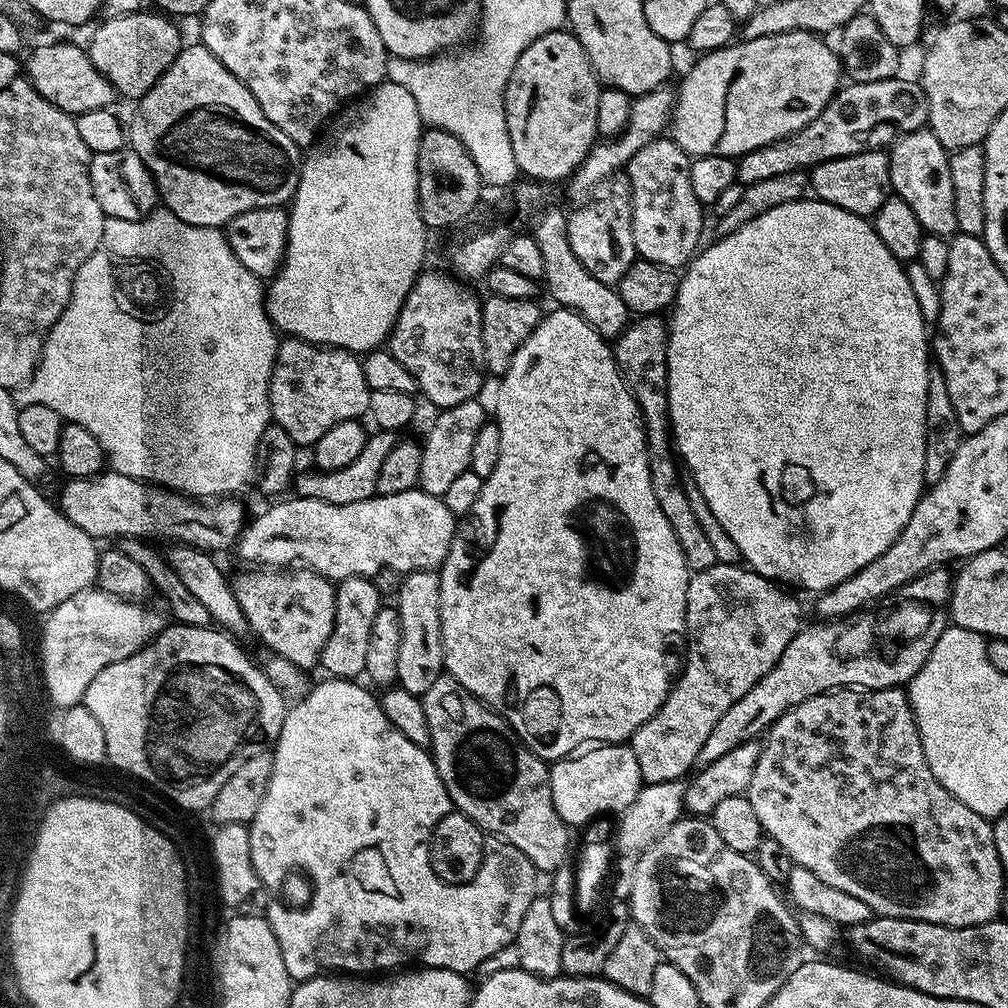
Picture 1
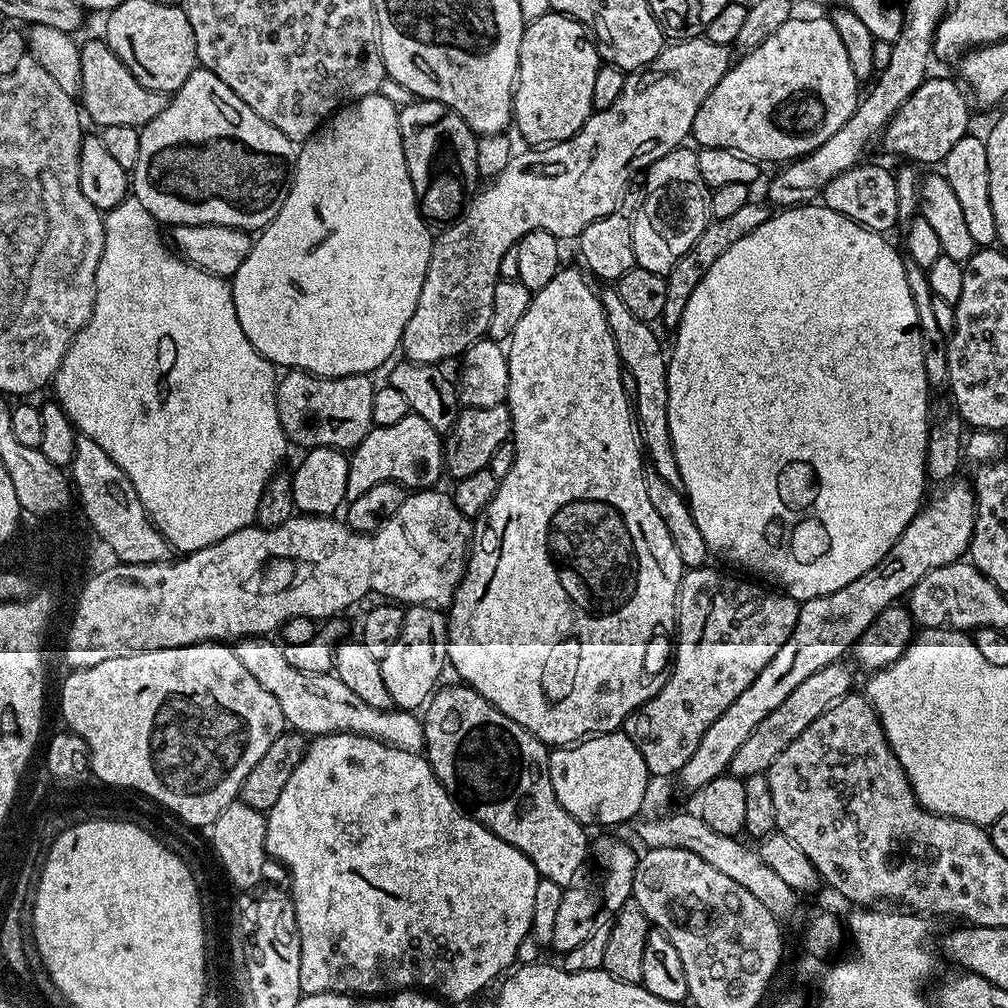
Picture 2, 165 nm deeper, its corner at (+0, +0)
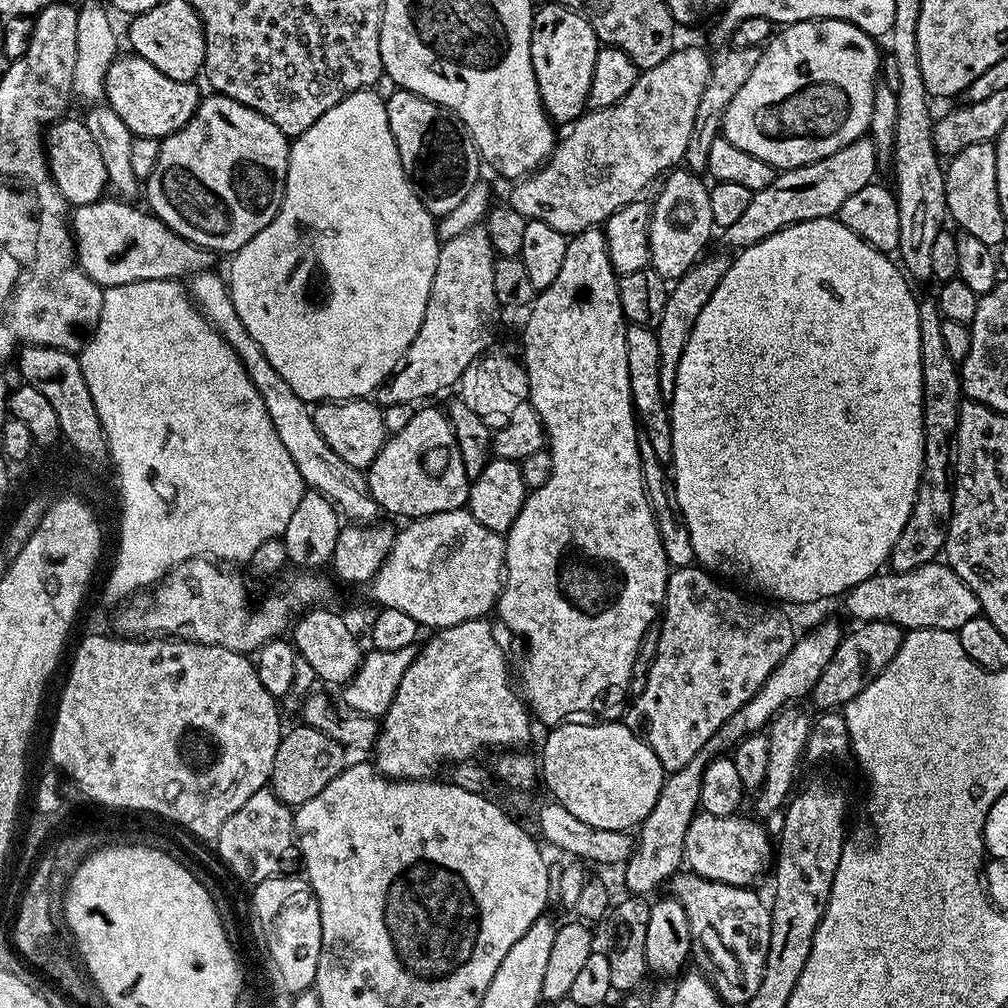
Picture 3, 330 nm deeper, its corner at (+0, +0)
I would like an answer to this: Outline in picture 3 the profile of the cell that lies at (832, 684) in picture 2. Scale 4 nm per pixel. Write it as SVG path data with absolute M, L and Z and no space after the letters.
M869 620L856 626L849 636L847 633L841 639L838 650L834 650L834 658L830 658L830 662L822 670L810 693L810 700L820 710L843 709L855 696L862 694L862 690L866 690L866 686L870 686L870 682L878 678L878 674L884 672L884 667L892 661L894 654L898 654L905 635L905 629L885 620Z

